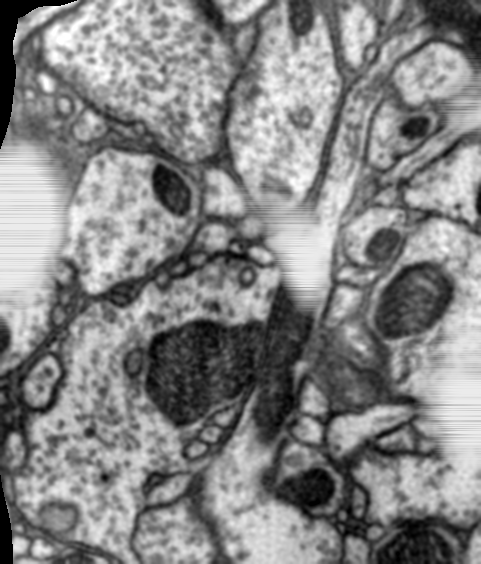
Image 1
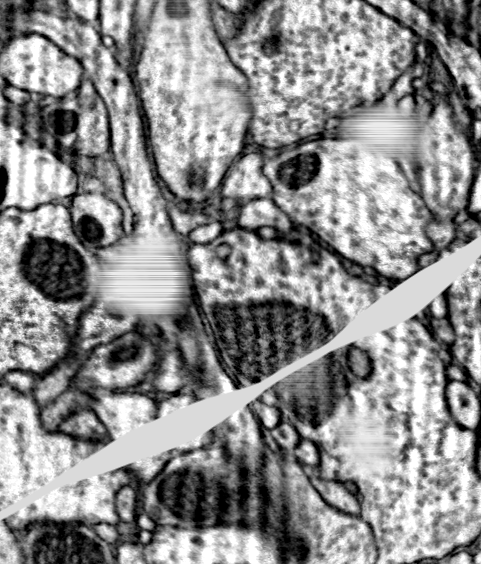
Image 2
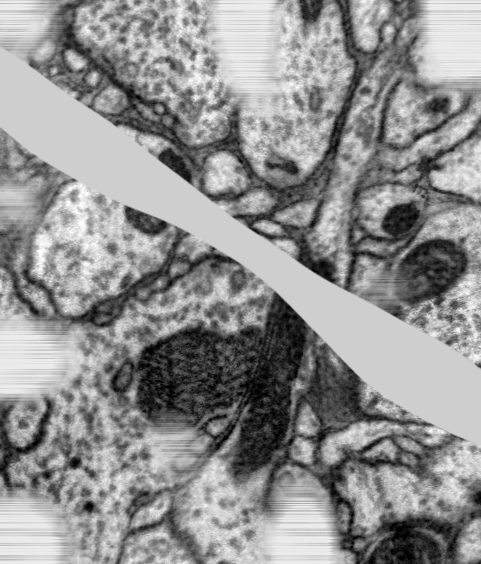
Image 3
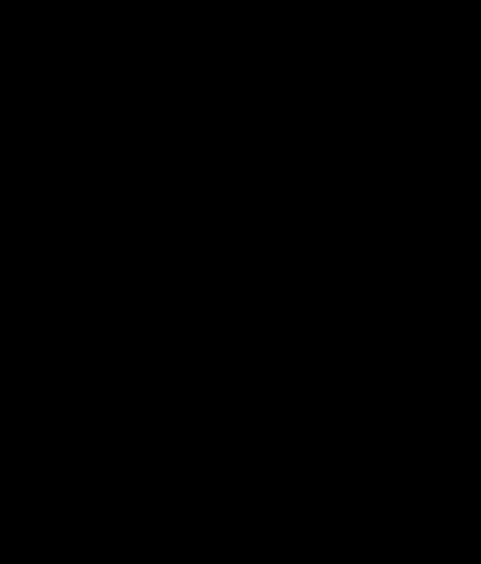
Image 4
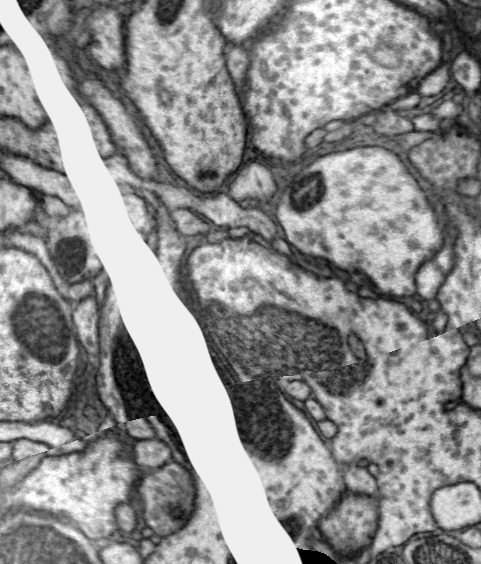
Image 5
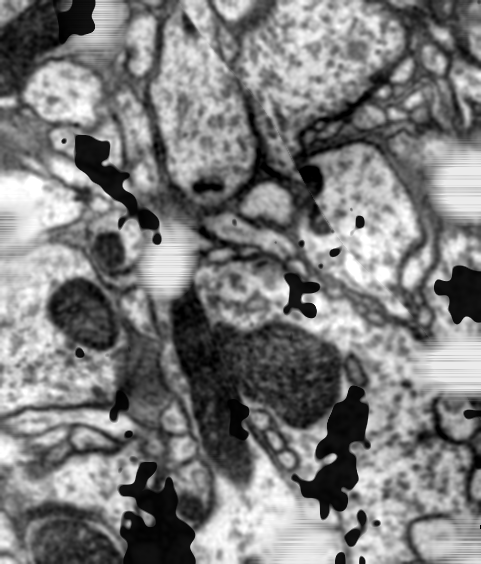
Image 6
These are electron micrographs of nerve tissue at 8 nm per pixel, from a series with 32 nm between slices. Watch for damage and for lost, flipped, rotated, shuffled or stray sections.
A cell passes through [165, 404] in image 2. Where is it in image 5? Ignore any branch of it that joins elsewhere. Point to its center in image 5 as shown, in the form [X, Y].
[150, 454]

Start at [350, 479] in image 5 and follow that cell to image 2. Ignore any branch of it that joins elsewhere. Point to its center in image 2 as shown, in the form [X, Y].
[336, 495]

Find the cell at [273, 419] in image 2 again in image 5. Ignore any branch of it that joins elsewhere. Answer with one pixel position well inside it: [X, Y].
[298, 390]

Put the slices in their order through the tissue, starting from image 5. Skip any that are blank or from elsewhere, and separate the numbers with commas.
5, 6, 3, 1, 2

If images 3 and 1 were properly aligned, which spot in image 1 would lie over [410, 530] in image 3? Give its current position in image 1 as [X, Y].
[426, 526]

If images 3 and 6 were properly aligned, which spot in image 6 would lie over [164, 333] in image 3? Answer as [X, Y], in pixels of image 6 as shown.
[313, 328]

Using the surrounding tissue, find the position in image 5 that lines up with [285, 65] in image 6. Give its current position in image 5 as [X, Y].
[301, 65]

